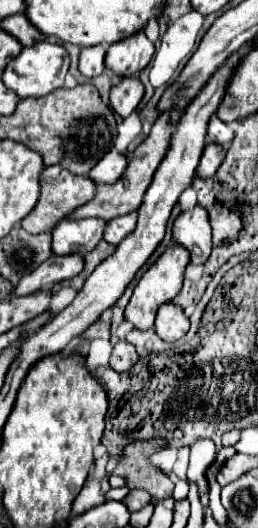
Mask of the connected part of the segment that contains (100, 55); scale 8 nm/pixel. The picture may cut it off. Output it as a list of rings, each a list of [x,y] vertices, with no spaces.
[[[97,45],[97,49],[81,49],[79,55],[79,71],[85,77],[97,77],[105,69],[105,47]]]

